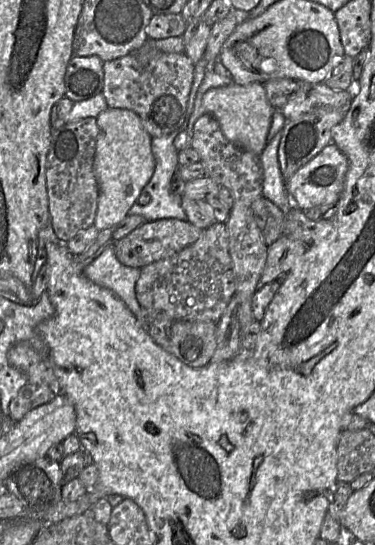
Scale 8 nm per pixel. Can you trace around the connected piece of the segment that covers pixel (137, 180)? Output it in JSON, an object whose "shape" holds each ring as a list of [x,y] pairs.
{"shape":[[[107,107],[96,117],[96,136],[93,171],[98,184],[97,209],[93,226],[98,230],[122,221],[137,201],[155,168],[152,137],[144,129],[140,117],[133,111]]]}

